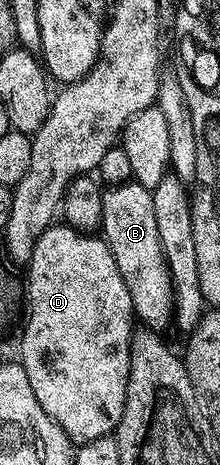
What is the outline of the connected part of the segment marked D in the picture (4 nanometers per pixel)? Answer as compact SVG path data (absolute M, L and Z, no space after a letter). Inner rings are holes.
M53 225L47 227L42 237L38 237L30 261L26 265L26 271L28 271L28 320L25 321L24 332L20 335L18 362L26 369L26 377L30 377L30 385L34 388L34 397L38 397L38 405L42 405L46 413L50 413L52 420L68 434L73 444L89 443L103 435L112 435L116 426L120 424L126 405L126 385L130 373L130 345L134 334L134 326L132 327L134 312L130 293L126 289L126 281L122 281L122 273L118 273L114 253L110 253L108 244L95 234L76 231L67 225Z

